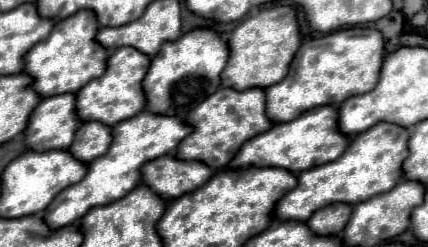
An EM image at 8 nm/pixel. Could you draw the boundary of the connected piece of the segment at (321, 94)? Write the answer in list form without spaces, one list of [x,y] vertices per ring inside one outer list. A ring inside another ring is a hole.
[[[346,28],[306,40],[290,64],[288,76],[266,88],[266,112],[272,122],[290,122],[314,106],[340,106],[342,100],[374,90],[384,60],[384,38],[376,28]]]

